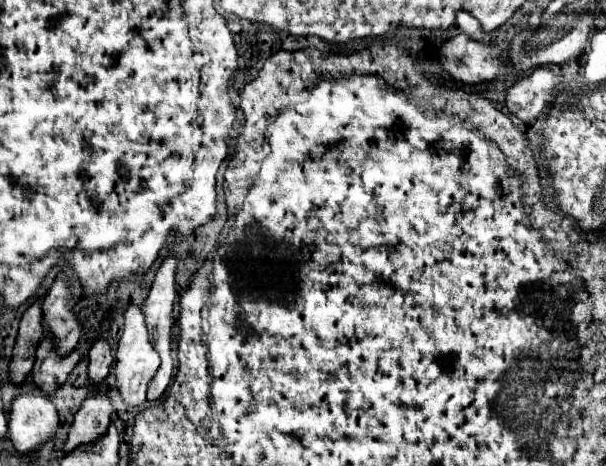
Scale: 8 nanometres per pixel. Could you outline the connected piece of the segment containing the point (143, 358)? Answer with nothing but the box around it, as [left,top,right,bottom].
[114,307,160,409]

